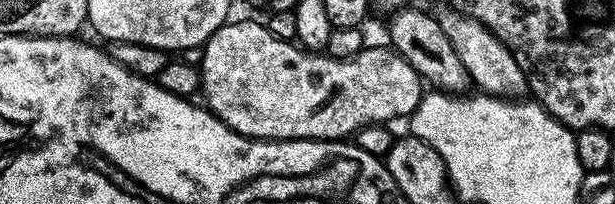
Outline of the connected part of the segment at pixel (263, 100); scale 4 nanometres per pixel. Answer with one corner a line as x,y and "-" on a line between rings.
262,20
234,21
221,26
202,46
203,61
201,60
199,65
199,74
203,76
201,97
204,97
202,100
205,102
206,108
210,109
211,114
217,119
221,119
221,123
225,123
241,135
255,138
256,141
342,141
350,138
358,129
363,129
367,125
392,123
391,121
397,120
398,117
410,118
425,92
423,78
419,76
417,71
413,71
413,67
409,67
409,63
401,54
390,47
384,47
384,49
365,47
357,55
349,58
348,61
333,59
319,51
304,51
295,41
277,39
277,35
273,35
267,30
266,24

